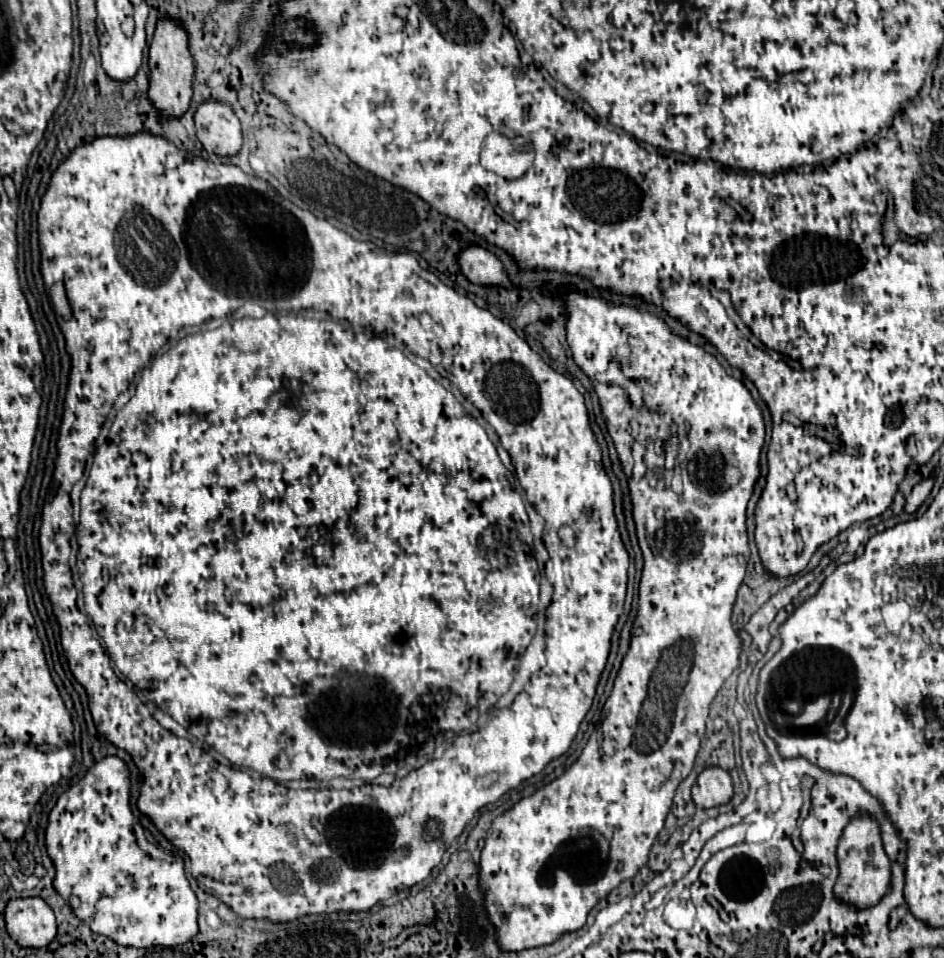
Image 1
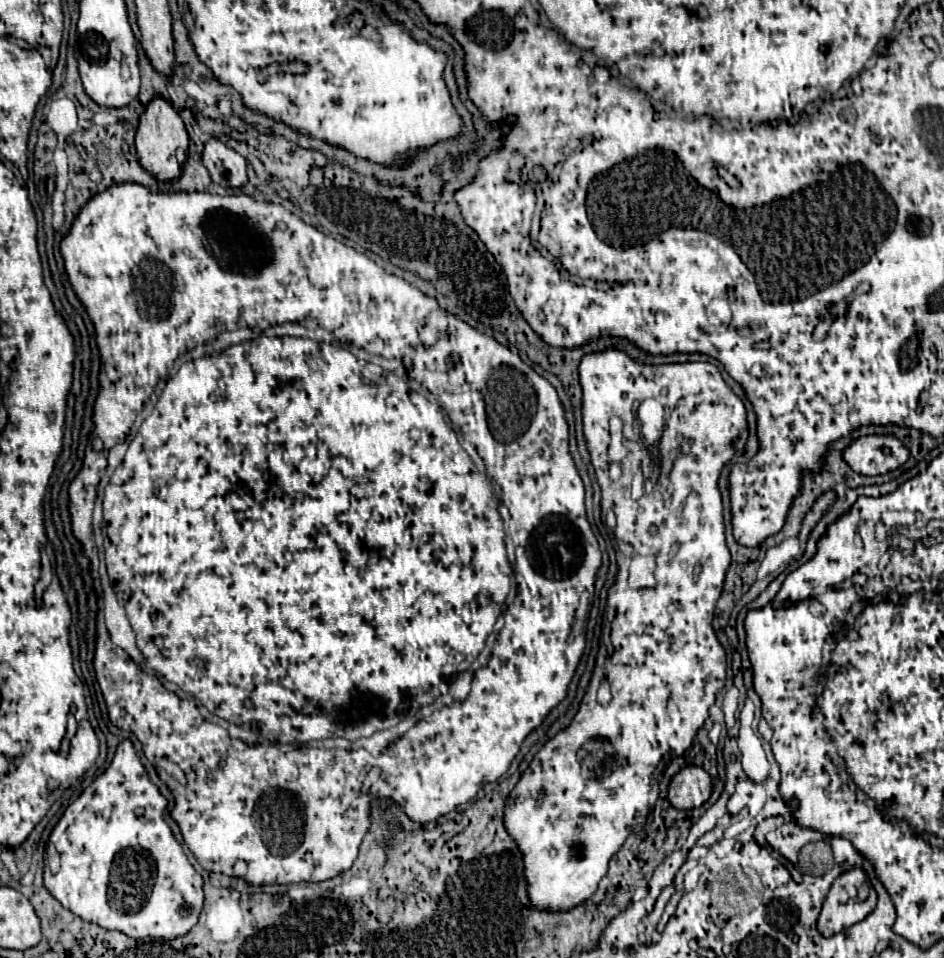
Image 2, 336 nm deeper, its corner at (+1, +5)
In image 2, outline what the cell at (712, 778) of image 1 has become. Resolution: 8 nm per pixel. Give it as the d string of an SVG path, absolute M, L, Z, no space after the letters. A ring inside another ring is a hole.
M686 766L670 782L668 800L678 810L700 808L712 794L712 778L704 768Z

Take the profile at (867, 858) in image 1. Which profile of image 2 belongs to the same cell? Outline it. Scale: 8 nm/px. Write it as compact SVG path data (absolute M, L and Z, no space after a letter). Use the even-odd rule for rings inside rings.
M860 866L840 874L824 900L818 930L832 936L864 920L876 908L876 898L876 890Z

